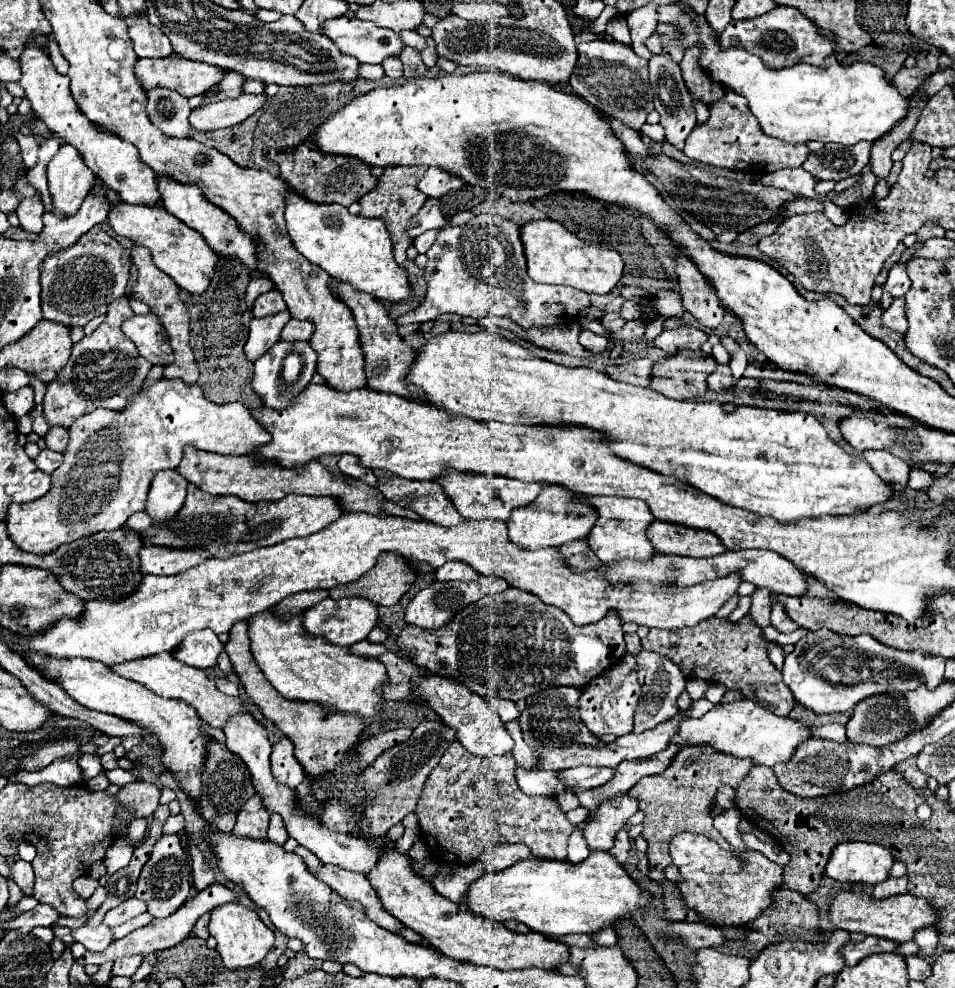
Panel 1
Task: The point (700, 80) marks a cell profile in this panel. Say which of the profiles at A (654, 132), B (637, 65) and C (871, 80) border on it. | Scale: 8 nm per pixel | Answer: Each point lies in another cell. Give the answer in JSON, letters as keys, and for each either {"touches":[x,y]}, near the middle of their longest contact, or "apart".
{"A":"apart","B":"apart","C":{"touches":[702,64]}}

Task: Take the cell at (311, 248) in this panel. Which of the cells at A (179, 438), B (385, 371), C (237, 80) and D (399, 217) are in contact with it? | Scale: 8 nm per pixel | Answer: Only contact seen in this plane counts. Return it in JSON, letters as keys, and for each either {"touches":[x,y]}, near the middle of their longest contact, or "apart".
{"A":"apart","B":{"touches":[357,290]},"C":"apart","D":{"touches":[389,234]}}

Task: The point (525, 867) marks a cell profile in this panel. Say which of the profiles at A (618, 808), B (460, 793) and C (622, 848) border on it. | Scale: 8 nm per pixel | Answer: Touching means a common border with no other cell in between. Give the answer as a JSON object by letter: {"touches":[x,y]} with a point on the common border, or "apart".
{"A":{"touches":[599,851]},"B":{"touches":[548,858]},"C":{"touches":[615,859]}}

